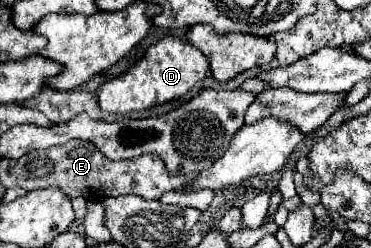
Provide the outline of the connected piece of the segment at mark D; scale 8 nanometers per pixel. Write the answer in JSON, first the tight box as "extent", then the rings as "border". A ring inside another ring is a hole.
{"extent":[98,36,208,114],"border":[[[166,36],[154,42],[144,54],[144,58],[138,64],[134,64],[128,72],[106,82],[98,92],[98,104],[102,110],[112,114],[128,114],[152,106],[162,106],[170,100],[182,98],[196,82],[208,76],[208,70],[208,58],[198,48],[176,36]]]}

